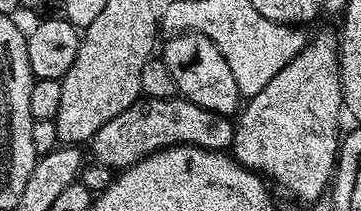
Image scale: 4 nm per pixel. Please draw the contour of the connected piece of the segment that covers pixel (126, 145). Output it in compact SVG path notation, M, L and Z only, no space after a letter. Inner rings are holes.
M139 98L123 109L119 117L111 117L91 140L92 162L112 169L133 167L139 160L161 151L164 147L202 147L208 151L228 152L233 145L234 120L228 115L211 113L190 99Z

